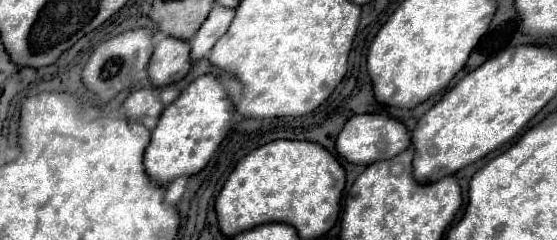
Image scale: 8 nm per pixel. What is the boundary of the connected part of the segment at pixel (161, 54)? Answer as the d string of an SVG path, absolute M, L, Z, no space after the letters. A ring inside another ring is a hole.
M165 36L157 46L147 66L147 80L151 88L163 88L179 82L191 70L189 44Z

